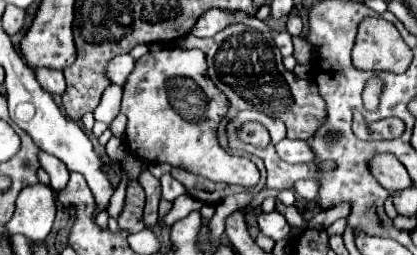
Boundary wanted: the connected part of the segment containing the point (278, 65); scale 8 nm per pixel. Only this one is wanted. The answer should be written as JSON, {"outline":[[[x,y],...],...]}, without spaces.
{"outline":[[[233,24],[211,38],[197,38],[193,34],[187,34],[183,40],[177,40],[177,46],[199,48],[205,52],[209,64],[209,78],[231,102],[231,110],[228,110],[217,130],[219,144],[230,154],[245,154],[242,150],[230,148],[226,136],[227,124],[241,110],[261,110],[269,116],[279,118],[286,126],[286,136],[292,139],[313,138],[321,124],[325,124],[327,106],[319,94],[317,84],[297,78],[283,66],[281,52],[269,32],[259,32],[243,24]]]}

